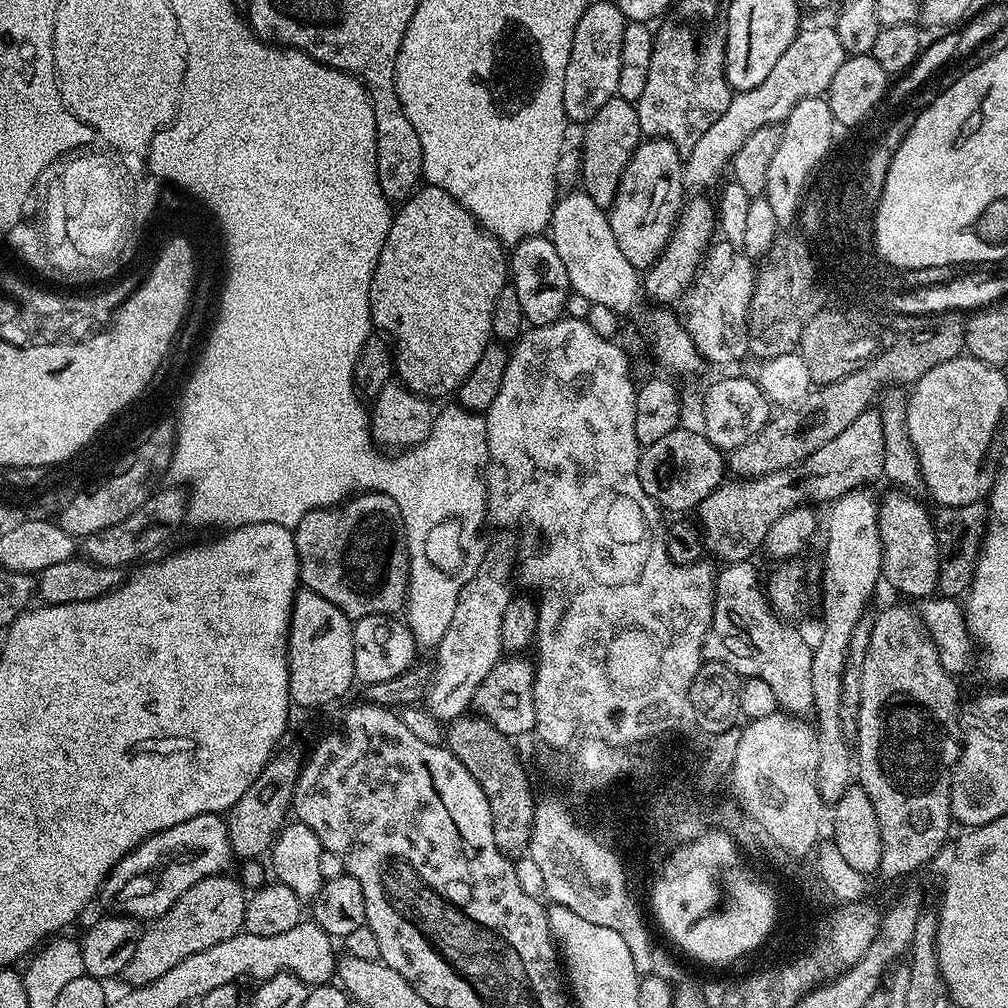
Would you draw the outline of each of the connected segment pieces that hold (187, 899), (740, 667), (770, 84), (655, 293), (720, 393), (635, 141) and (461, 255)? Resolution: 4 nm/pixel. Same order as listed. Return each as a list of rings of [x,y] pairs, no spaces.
[[[229,874],[211,876],[210,878],[202,878],[198,882],[194,882],[194,886],[190,886],[190,890],[183,892],[174,902],[172,909],[170,909],[166,914],[162,914],[161,916],[156,917],[155,920],[151,921],[151,923],[149,923],[147,927],[141,931],[138,946],[134,946],[134,955],[130,957],[130,962],[126,962],[126,966],[124,967],[122,973],[122,980],[125,980],[125,985],[131,986],[133,988],[141,988],[142,986],[146,986],[150,982],[154,982],[158,978],[162,978],[162,974],[166,974],[166,970],[174,970],[174,966],[178,966],[178,962],[182,962],[186,958],[190,958],[190,954],[198,954],[202,950],[206,950],[218,942],[226,942],[226,938],[234,938],[237,936],[237,934],[239,934],[239,932],[244,927],[244,915],[246,914],[249,897],[246,895],[245,885],[241,883],[237,877],[236,881],[234,877],[228,875]]]
[[[743,560],[737,564],[724,564],[719,569],[716,578],[716,601],[712,611],[712,621],[704,643],[705,657],[730,666],[742,678],[749,676],[762,678],[762,682],[767,682],[770,685],[770,690],[774,690],[774,698],[779,711],[797,718],[807,717],[804,715],[807,713],[809,715],[814,706],[814,686],[812,686],[810,679],[813,645],[807,644],[792,629],[791,623],[785,622],[773,612],[772,605],[768,603],[767,595],[761,591],[762,580],[756,577],[754,565],[755,563]]]
[[[801,27],[794,42],[786,46],[786,54],[782,54],[774,70],[766,74],[766,79],[759,86],[754,86],[754,90],[735,93],[722,118],[718,118],[718,122],[714,122],[714,126],[710,126],[710,130],[706,130],[706,134],[694,142],[684,160],[685,181],[691,187],[693,184],[696,190],[704,190],[700,188],[706,187],[723,168],[725,171],[731,165],[734,154],[738,154],[742,142],[746,142],[754,130],[771,124],[783,125],[784,119],[790,110],[794,110],[794,106],[798,106],[798,102],[808,96],[824,96],[834,74],[838,74],[838,66],[842,66],[845,58],[846,53],[839,44],[835,27]]]
[[[696,194],[696,197],[687,201],[682,215],[673,231],[671,240],[668,241],[664,252],[656,259],[656,263],[647,269],[643,277],[643,289],[658,300],[662,306],[672,306],[675,300],[678,302],[685,299],[686,293],[692,287],[697,277],[698,269],[713,243],[718,232],[718,221],[713,201],[703,200],[703,195]]]
[[[724,376],[721,380],[714,381],[704,392],[704,425],[702,425],[702,431],[705,438],[714,447],[727,454],[755,438],[767,426],[773,412],[773,405],[752,376]]]
[[[614,95],[593,117],[590,117],[582,130],[585,132],[584,157],[580,160],[580,176],[584,179],[582,190],[590,198],[594,198],[599,208],[607,210],[612,207],[618,194],[622,170],[626,170],[634,150],[642,143],[636,105],[631,100]]]
[[[429,183],[417,187],[416,191],[395,209],[392,225],[386,234],[386,242],[382,246],[382,254],[378,254],[378,266],[374,270],[374,278],[370,282],[368,295],[373,325],[394,345],[394,372],[399,383],[425,398],[437,398],[436,396],[444,396],[447,392],[455,393],[460,383],[466,378],[466,374],[470,374],[470,370],[478,366],[478,358],[482,358],[482,350],[486,350],[486,346],[493,339],[494,302],[498,302],[498,294],[502,294],[509,280],[510,264],[506,259],[505,245],[501,244],[491,232],[485,230],[457,200],[450,198],[446,190]]]

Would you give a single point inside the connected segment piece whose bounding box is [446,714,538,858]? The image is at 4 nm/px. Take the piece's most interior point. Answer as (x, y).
(492, 760)

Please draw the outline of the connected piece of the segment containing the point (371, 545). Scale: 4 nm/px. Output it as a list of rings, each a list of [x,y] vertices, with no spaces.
[[[362,492],[339,506],[315,508],[307,512],[294,529],[300,583],[314,594],[322,594],[326,602],[334,602],[338,610],[345,612],[353,621],[367,616],[391,616],[405,607],[408,599],[410,561],[408,543],[404,537],[404,523],[398,502],[381,492]]]

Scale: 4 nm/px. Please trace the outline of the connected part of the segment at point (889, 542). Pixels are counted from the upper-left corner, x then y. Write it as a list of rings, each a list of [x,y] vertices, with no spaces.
[[[891,490],[878,500],[878,530],[880,545],[884,551],[882,576],[892,588],[904,596],[928,598],[937,591],[940,583],[940,551],[936,541],[936,525],[933,513],[927,512],[916,501],[915,495],[903,490]]]

